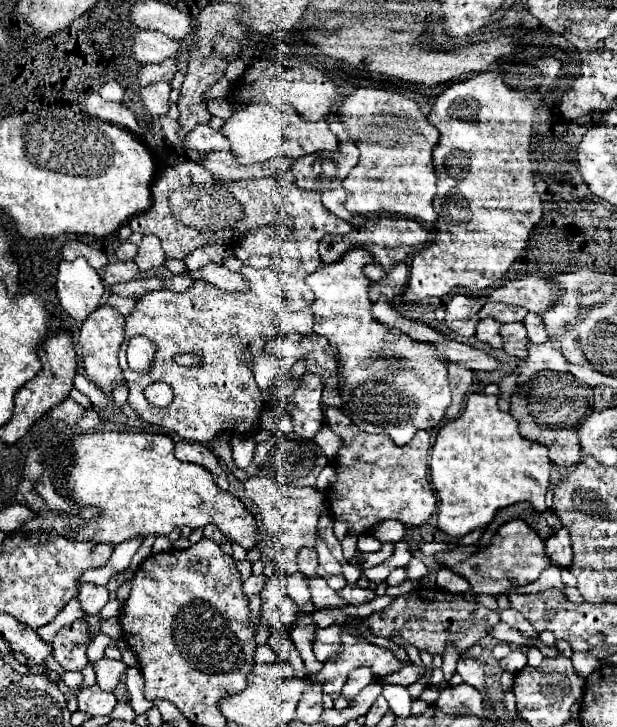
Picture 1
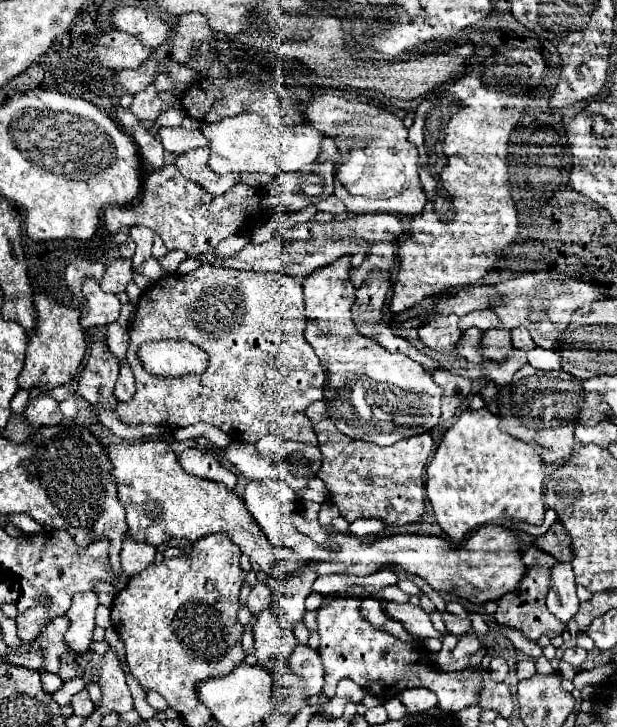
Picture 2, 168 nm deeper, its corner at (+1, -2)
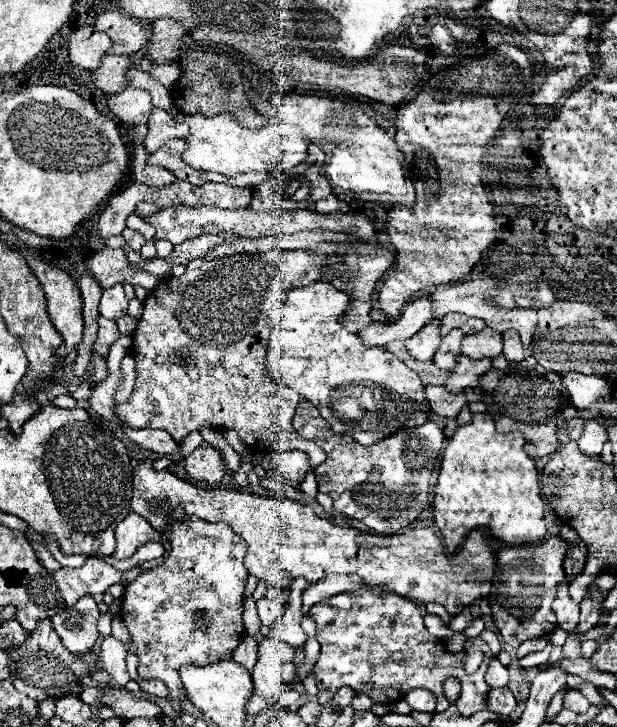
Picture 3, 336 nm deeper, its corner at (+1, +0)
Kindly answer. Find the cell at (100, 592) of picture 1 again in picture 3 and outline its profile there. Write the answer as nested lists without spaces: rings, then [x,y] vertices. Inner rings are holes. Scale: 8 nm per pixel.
[[[83,596],[73,608],[53,616],[51,622],[67,650],[73,654],[83,654],[89,652],[99,638],[97,618],[97,602],[91,596]]]

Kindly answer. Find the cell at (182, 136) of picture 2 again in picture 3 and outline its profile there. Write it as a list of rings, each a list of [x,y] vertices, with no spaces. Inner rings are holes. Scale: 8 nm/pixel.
[[[153,108],[151,118],[147,122],[147,128],[149,128],[149,132],[143,140],[143,146],[147,148],[147,152],[155,152],[155,148],[159,148],[159,144],[163,144],[171,138],[185,138],[187,136],[187,124],[175,122],[161,108]]]

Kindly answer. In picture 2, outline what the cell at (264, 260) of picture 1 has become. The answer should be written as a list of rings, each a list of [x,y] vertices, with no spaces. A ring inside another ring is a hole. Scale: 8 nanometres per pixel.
[[[252,242],[247,244],[246,246],[255,246],[255,250],[247,256],[252,260],[249,262],[253,262],[252,269],[257,270],[257,272],[269,272],[269,282],[273,282],[273,278],[275,278],[275,274],[279,274],[277,278],[281,280],[283,278],[283,294],[287,296],[287,298],[303,298],[304,302],[304,293],[305,292],[305,314],[307,314],[307,328],[305,328],[305,340],[313,346],[313,350],[315,350],[315,354],[319,356],[319,360],[321,360],[321,364],[323,364],[323,368],[325,368],[325,376],[327,376],[327,386],[325,386],[325,402],[327,402],[327,414],[331,416],[331,420],[335,422],[335,426],[337,426],[337,430],[339,432],[343,432],[343,434],[347,434],[349,438],[359,438],[359,440],[367,440],[367,442],[375,442],[377,446],[391,446],[391,444],[395,444],[397,440],[403,440],[405,436],[413,436],[413,434],[419,434],[419,432],[429,432],[437,422],[439,422],[439,416],[441,416],[441,410],[439,410],[439,400],[441,400],[441,396],[443,396],[443,388],[441,386],[437,386],[435,382],[433,382],[433,378],[431,378],[431,374],[421,366],[421,364],[417,364],[417,362],[413,362],[409,356],[405,356],[403,352],[389,352],[387,348],[383,348],[381,344],[377,344],[375,340],[371,340],[371,338],[367,338],[367,336],[361,336],[359,334],[359,330],[357,330],[357,326],[355,326],[355,322],[351,320],[351,306],[355,304],[355,292],[357,292],[357,288],[353,286],[353,282],[351,282],[351,278],[349,278],[349,268],[351,268],[351,256],[343,256],[343,258],[339,258],[337,262],[333,262],[333,264],[327,264],[327,266],[323,266],[323,268],[319,268],[319,270],[315,270],[313,274],[309,274],[307,276],[307,280],[305,280],[305,284],[302,286],[302,280],[304,278],[299,278],[299,276],[293,276],[293,274],[287,274],[287,272],[283,272],[285,270],[285,266],[287,266],[287,260],[293,260],[295,256],[303,256],[303,255],[291,255],[289,253],[281,254],[278,260],[270,260],[270,242],[265,242],[259,245],[255,245]],[[415,414],[419,414],[421,416],[421,420],[417,422],[417,424],[413,424],[411,420],[405,420],[405,416],[415,416]]]

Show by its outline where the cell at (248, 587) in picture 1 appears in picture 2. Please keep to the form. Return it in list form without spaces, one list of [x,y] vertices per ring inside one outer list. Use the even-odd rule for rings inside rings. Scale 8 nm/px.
[[[257,582],[257,584],[251,588],[249,600],[247,600],[249,610],[251,610],[253,614],[259,614],[259,612],[265,610],[269,604],[271,604],[271,590],[269,590],[269,586],[265,586],[263,582]]]

